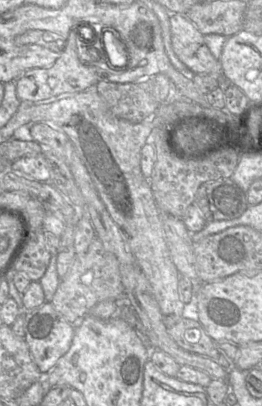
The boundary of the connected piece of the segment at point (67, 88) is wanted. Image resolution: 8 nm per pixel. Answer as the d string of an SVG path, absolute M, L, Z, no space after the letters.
M74 27L70 31L65 47L54 65L49 68L27 70L16 79L16 93L20 101L40 102L63 94L77 94L99 82L98 76L78 57L77 28Z

